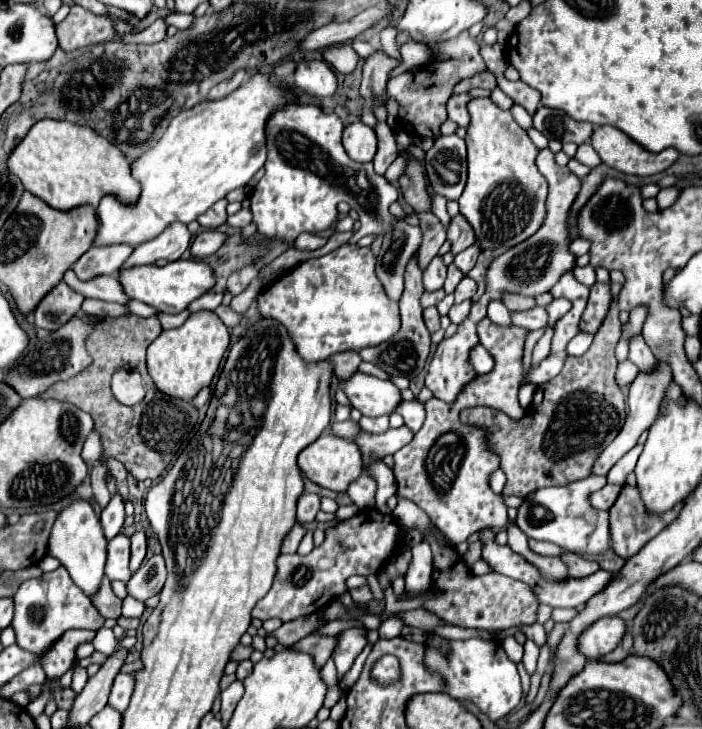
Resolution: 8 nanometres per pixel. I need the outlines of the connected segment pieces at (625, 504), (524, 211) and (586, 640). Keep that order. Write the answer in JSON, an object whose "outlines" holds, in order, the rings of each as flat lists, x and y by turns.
{"outlines":[[[625,485,623,493,619,495,619,499,609,509,609,533,611,533,611,549,613,549,613,553,619,555,621,559,631,559,645,543,649,543,659,531,663,531,673,519,677,519,681,507,683,505,677,505,671,513,665,513,663,517,651,517,643,509,643,501,639,497,639,489]],[[473,99,467,109,471,115,465,137,469,177,459,197,459,209,471,223,481,249,513,247,531,237,545,217,547,181,535,165,539,149,517,125,511,111,499,109,491,99]],[[601,617,593,621,579,637,577,649,587,659,599,659,613,651,625,633,625,621,619,617]]]}

